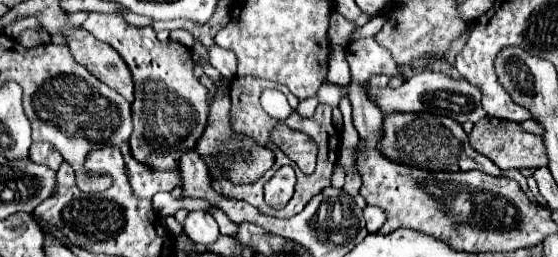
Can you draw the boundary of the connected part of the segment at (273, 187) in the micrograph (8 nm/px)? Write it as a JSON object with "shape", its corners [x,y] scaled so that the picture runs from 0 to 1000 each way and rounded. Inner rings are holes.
{"shape":[[[504,650],[478,712],[475,712],[475,782],[489,813],[504,813],[525,767],[529,728],[529,665],[525,650]]]}

